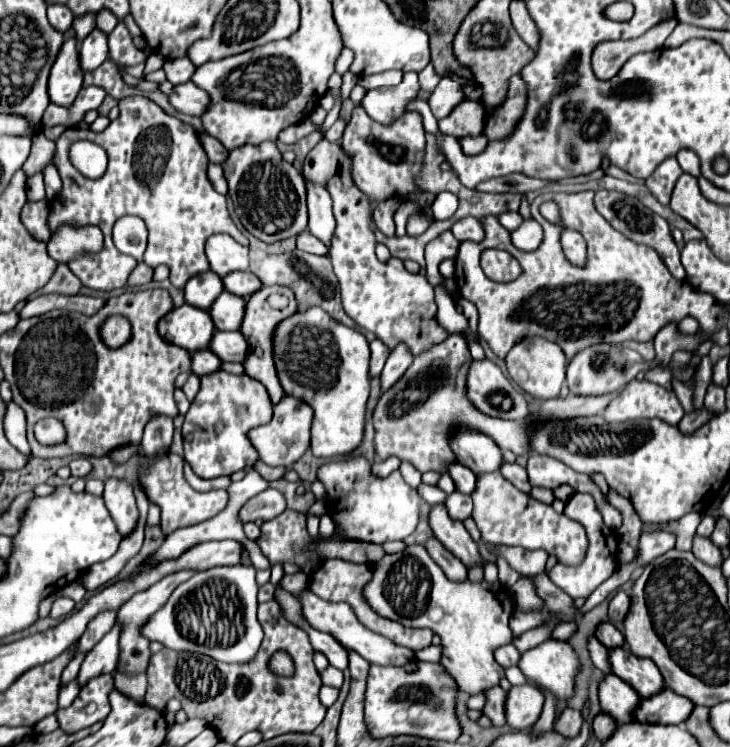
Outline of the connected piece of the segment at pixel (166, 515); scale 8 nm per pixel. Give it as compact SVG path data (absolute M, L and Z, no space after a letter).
M168 452L168 454L162 454L158 458L158 462L146 470L146 472L140 472L140 482L150 498L150 502L158 504L160 510L162 510L162 530L166 534L174 532L176 528L182 528L182 526L190 526L190 524L198 524L198 522L204 522L216 514L220 514L226 504L228 504L228 492L224 490L210 490L210 492L196 492L184 478L182 474L182 458Z

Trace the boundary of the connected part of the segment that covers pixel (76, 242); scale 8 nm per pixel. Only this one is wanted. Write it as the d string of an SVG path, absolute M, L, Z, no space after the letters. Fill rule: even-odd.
M62 224L48 240L48 254L56 262L74 260L78 254L96 254L104 244L104 234L98 226Z

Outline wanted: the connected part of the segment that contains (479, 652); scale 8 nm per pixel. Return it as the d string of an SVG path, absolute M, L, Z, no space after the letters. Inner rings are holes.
M412 544L404 552L386 554L380 562L374 564L374 578L364 588L364 596L370 602L372 610L376 610L384 618L396 620L396 622L400 622L408 628L430 628L430 630L434 630L434 634L438 634L442 638L442 646L444 646L444 654L442 654L440 662L446 666L446 670L458 682L462 692L482 694L484 688L492 688L504 678L504 668L500 668L500 664L496 664L494 650L512 642L512 632L510 632L508 620L514 612L514 600L502 584L490 586L486 580L482 580L480 584L470 582L470 580L452 582L444 576L442 568L428 556L424 546ZM436 608L442 610L440 620L438 618L434 620L430 616L430 612L436 610Z

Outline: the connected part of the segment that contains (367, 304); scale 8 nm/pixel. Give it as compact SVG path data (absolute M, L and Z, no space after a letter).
M322 138L306 156L302 174L308 182L324 186L334 202L334 218L338 226L332 238L330 260L342 288L342 304L346 314L364 330L374 332L390 348L398 342L410 344L414 356L424 348L442 342L448 332L436 320L434 288L428 284L426 276L408 272L399 258L391 257L385 262L376 258L370 200L356 188L352 180L352 158L348 152L344 154L340 142Z

